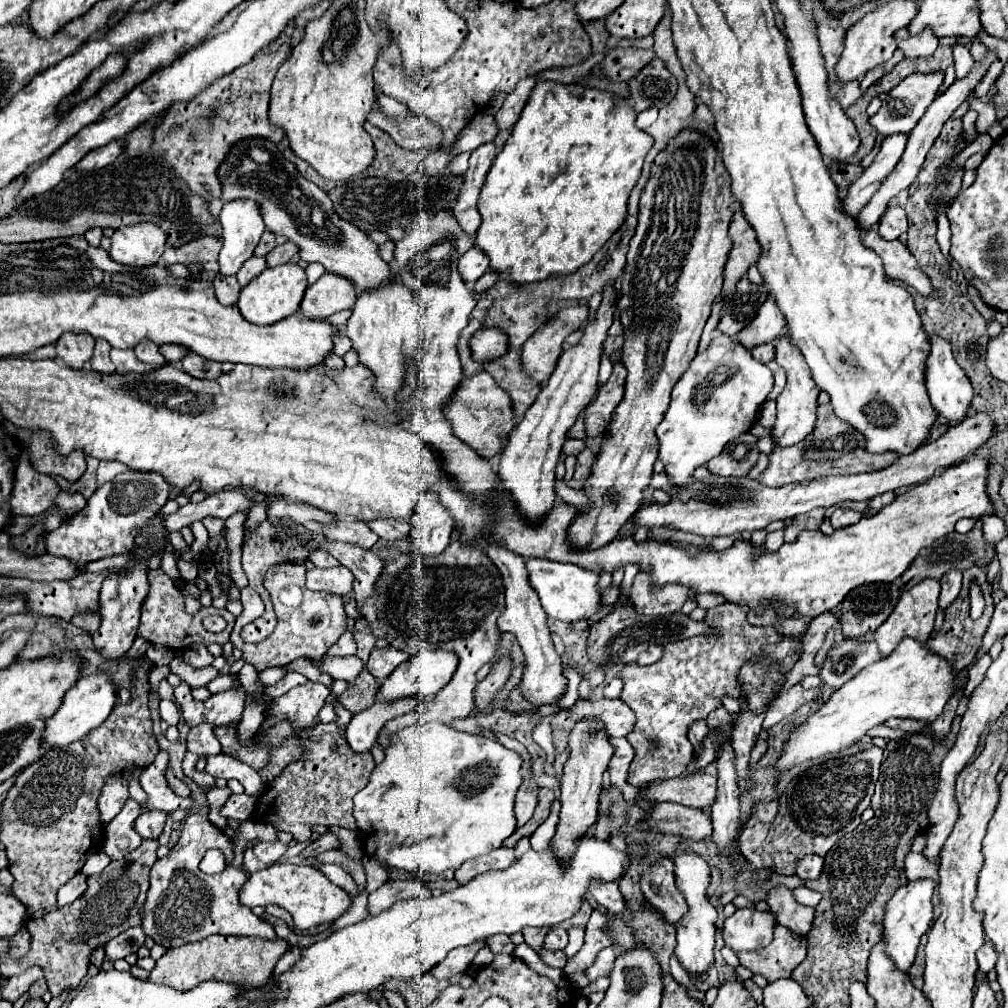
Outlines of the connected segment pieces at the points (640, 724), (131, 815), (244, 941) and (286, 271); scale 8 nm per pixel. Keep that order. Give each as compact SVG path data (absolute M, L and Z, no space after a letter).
M730 603L712 607L706 611L704 619L712 629L718 629L718 635L698 635L682 641L672 641L664 647L664 653L660 661L630 669L630 665L624 667L620 673L624 681L624 689L620 699L636 713L636 723L632 733L626 737L630 745L634 747L634 761L630 765L630 775L628 783L634 787L644 787L644 783L656 781L656 779L668 779L668 777L678 777L686 771L688 763L692 761L692 743L688 739L688 729L694 721L706 719L710 711L722 707L722 697L728 695L732 699L740 697L740 669L752 661L758 651L762 651L768 645L778 645L782 641L782 635L774 631L772 627L752 627L746 621L746 611L742 607L730 607Z
M128 799L122 811L106 825L106 843L104 851L110 859L120 859L140 845L142 837L134 831L134 821L140 815L140 805L134 799Z
M212 935L198 943L188 943L178 949L168 949L156 961L156 967L150 971L148 981L168 985L176 991L190 991L202 981L224 981L232 985L242 985L244 989L262 987L272 977L272 971L286 949L288 943L284 939L264 941L264 939L250 939L250 937Z
M284 263L278 267L268 267L240 291L240 299L238 299L240 313L246 321L256 323L256 325L278 323L278 321L294 315L300 309L300 301L304 297L306 287L308 287L306 273L300 265Z

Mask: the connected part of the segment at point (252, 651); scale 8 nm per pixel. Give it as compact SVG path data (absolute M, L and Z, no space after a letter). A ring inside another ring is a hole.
M276 563L264 577L264 585L272 595L274 611L278 615L278 625L274 633L262 643L244 643L240 633L232 633L232 643L236 649L242 649L244 659L252 663L258 671L266 667L282 667L292 659L319 659L326 650L334 645L347 630L347 617L342 597L334 593L310 591L304 587L306 565L300 563Z

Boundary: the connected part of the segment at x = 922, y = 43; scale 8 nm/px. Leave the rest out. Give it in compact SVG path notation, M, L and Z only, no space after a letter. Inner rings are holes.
M900 29L894 33L894 41L898 49L902 49L904 57L928 57L938 47L938 39L930 31L910 35L906 29Z

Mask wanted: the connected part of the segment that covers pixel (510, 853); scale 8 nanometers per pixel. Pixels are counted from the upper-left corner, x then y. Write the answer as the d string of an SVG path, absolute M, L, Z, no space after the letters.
M498 847L496 851L490 851L488 855L482 855L478 859L470 859L466 861L458 871L456 871L456 881L460 885L468 883L470 879L474 879L474 875L492 871L492 869L506 869L510 863L514 861L514 847Z

